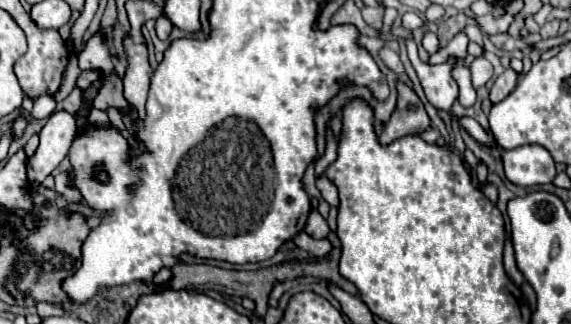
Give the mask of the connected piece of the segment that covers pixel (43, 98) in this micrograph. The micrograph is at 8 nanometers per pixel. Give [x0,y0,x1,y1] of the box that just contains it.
[30,95,56,121]

